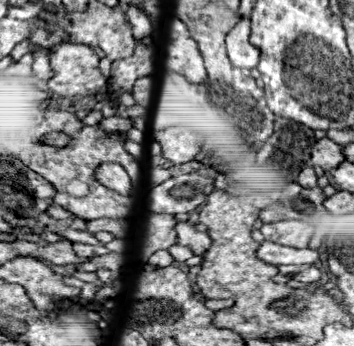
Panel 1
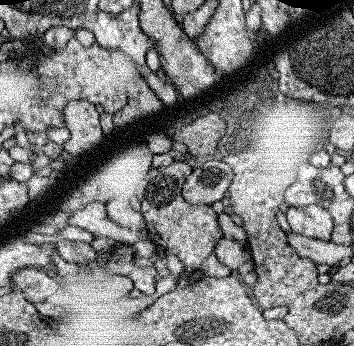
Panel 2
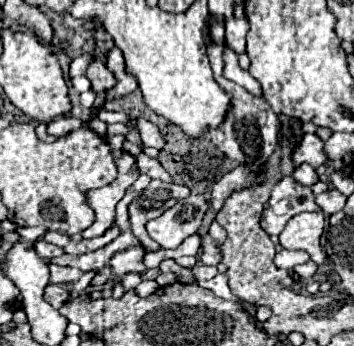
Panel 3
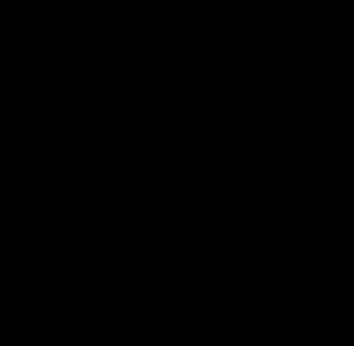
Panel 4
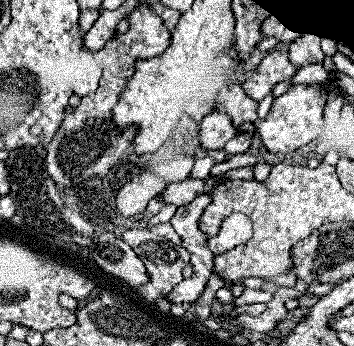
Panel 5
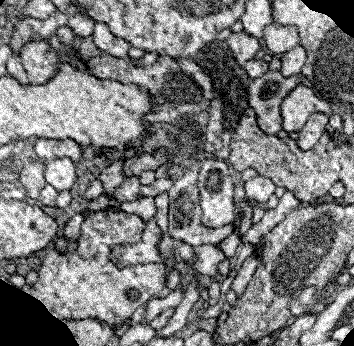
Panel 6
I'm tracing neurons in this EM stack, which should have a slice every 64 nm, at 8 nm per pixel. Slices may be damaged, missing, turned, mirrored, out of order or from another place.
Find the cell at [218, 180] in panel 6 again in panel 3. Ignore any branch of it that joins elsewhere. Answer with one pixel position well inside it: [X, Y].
[182, 220]

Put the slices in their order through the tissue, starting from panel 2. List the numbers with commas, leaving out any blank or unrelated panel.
2, 1, 5, 6, 3

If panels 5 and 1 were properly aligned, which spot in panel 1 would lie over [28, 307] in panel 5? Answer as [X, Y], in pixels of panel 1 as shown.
[271, 321]

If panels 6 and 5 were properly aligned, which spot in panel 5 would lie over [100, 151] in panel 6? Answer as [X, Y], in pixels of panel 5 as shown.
[177, 142]

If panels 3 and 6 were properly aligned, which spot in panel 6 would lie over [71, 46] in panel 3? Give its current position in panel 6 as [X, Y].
[12, 181]

